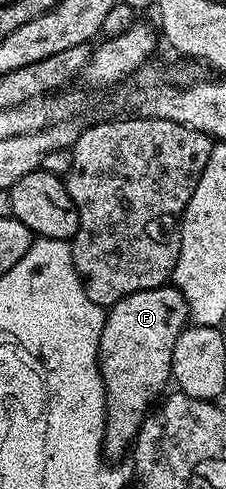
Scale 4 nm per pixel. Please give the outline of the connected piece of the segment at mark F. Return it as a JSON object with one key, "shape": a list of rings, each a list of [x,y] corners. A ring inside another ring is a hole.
{"shape":[[[173,285],[132,293],[106,311],[104,333],[98,342],[98,368],[106,386],[106,428],[102,438],[102,449],[107,456],[113,457],[124,451],[129,452],[133,448],[142,422],[155,406],[159,396],[167,390],[166,382],[168,384],[171,382],[172,349],[176,349],[176,341],[187,326],[189,318],[190,311],[186,307],[184,297]]]}

